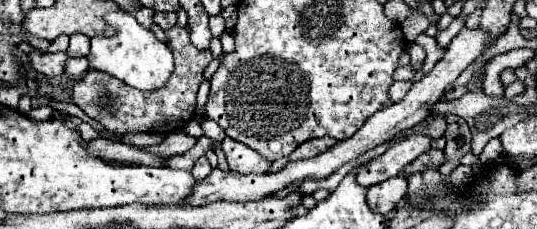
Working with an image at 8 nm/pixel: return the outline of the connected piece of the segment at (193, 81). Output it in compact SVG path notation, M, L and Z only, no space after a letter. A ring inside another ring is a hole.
M174 25L166 29L166 45L174 53L174 73L170 75L168 83L154 91L138 91L128 87L124 81L102 73L102 71L88 71L72 89L74 103L92 119L100 121L112 133L160 133L170 135L174 131L182 131L190 119L194 119L196 111L196 93L202 81L202 73L206 65L212 61L210 49L196 49L190 43L190 35L184 27Z

